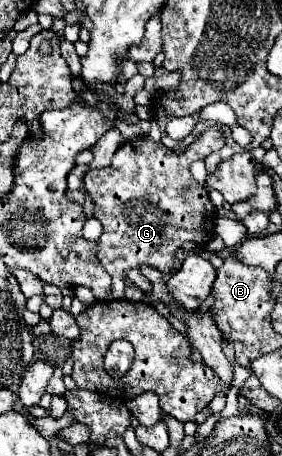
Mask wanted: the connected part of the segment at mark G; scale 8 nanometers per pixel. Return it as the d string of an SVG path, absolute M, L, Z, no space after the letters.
M208 129L178 155L168 151L162 143L156 143L150 135L140 135L124 141L108 167L90 169L84 175L86 191L94 201L94 217L104 225L98 239L98 259L112 275L114 299L124 297L128 271L140 271L148 265L162 275L170 275L174 271L176 251L186 241L206 245L212 239L216 207L208 197L208 189L192 177L190 165L204 159L208 153L218 151L222 145L222 133Z

